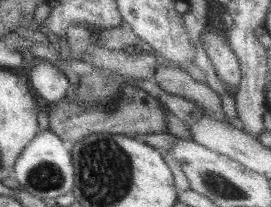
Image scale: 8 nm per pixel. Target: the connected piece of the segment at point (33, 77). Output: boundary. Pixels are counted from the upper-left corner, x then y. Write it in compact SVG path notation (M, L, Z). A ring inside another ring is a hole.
M40 60L37 64L25 72L29 87L33 88L39 97L48 104L61 102L66 94L71 91L71 83L64 73L51 62Z

